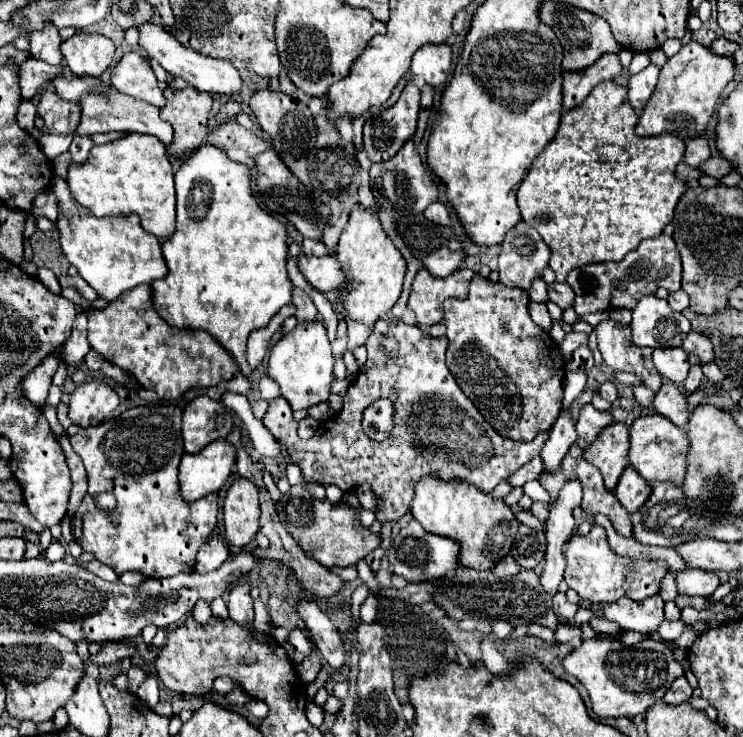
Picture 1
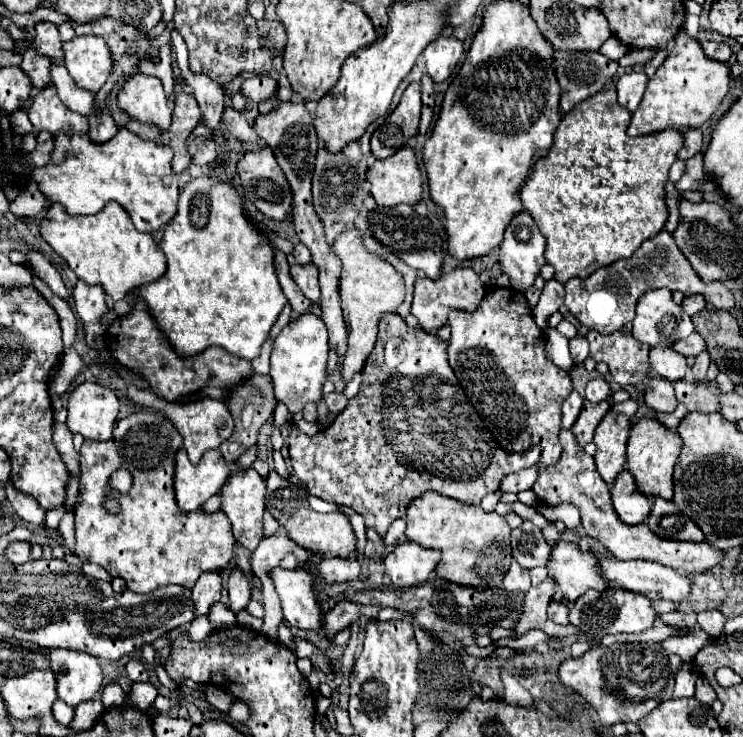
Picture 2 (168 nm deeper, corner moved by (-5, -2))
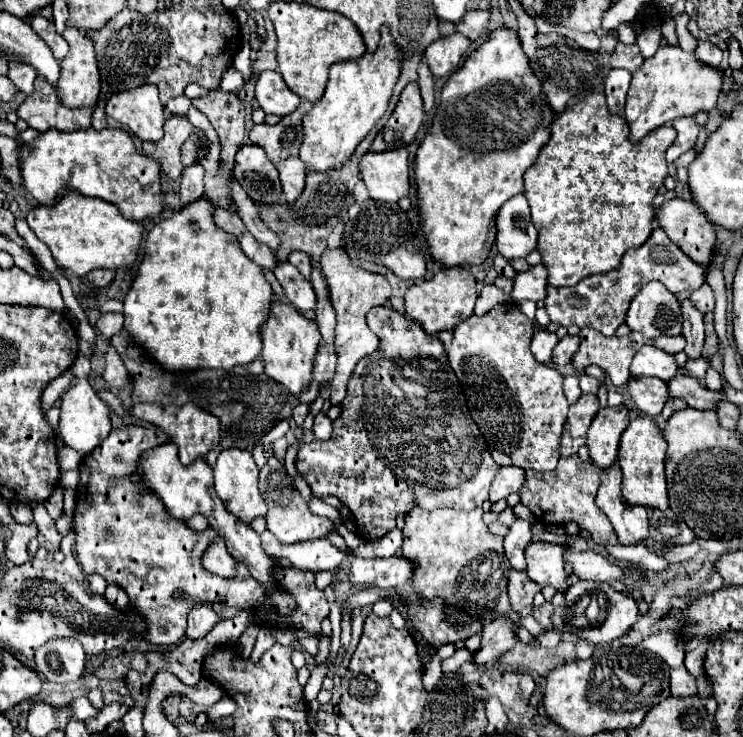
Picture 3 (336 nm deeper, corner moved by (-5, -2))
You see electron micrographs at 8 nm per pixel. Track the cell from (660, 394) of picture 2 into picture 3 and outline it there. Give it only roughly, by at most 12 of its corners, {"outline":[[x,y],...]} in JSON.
{"outline":[[630,378],[636,408],[658,416],[668,402],[668,382]]}

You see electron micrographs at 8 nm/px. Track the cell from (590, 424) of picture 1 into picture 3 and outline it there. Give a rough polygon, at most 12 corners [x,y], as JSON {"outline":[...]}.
{"outline":[[598,396],[570,406],[560,454],[576,454],[600,410]]}

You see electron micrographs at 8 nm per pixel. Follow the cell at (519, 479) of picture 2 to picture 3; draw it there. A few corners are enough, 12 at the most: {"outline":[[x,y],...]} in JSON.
{"outline":[[500,468],[490,500],[498,502],[524,484],[524,470]]}

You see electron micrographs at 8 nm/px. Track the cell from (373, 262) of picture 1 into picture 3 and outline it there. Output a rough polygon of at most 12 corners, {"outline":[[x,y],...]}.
{"outline":[[342,246],[320,266],[336,310],[340,404],[356,364],[378,350],[366,314],[388,302],[384,276],[354,266]]}

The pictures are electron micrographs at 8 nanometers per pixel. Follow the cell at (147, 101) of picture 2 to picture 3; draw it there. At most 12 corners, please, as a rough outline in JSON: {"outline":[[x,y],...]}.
{"outline":[[154,84],[114,94],[106,114],[142,140],[160,140]]}

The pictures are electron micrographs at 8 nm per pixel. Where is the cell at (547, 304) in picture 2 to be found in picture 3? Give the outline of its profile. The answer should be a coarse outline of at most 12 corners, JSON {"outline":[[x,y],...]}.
{"outline":[[542,264],[518,272],[510,298],[544,300],[548,272]]}

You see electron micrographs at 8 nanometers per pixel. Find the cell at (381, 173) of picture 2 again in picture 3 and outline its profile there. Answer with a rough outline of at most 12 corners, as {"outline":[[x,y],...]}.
{"outline":[[406,148],[364,154],[372,200],[410,194]]}

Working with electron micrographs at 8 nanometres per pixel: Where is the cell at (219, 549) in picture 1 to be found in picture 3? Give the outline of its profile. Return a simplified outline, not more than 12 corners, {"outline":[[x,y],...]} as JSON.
{"outline":[[194,604],[186,636],[204,638],[222,619],[212,604]]}

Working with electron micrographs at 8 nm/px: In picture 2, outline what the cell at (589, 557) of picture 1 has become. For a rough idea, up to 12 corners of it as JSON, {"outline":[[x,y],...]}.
{"outline":[[574,542],[552,546],[546,570],[572,602],[608,588],[598,558]]}

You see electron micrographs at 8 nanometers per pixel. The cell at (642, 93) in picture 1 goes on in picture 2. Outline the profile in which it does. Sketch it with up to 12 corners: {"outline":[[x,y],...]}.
{"outline":[[644,72],[622,74],[616,82],[618,104],[634,112],[644,96]]}

